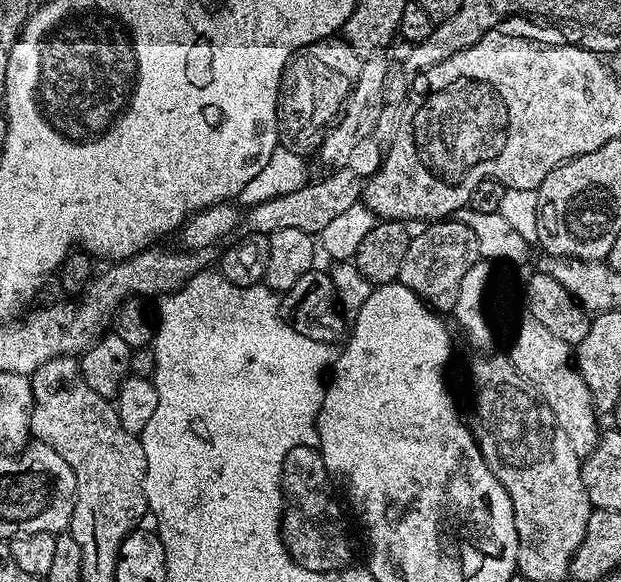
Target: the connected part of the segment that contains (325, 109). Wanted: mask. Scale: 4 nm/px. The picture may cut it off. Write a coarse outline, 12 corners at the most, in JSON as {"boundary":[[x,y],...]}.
{"boundary":[[301,48],[280,77],[280,144],[320,149],[352,91],[349,73]]}

